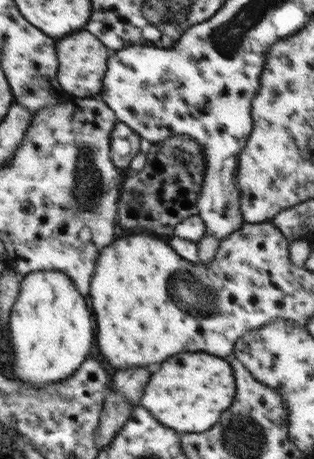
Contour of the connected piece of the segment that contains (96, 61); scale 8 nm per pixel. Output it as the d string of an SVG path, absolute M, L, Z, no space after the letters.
M88 30L74 33L74 38L62 37L55 46L58 57L57 79L62 88L78 98L88 98L104 89L104 78L108 72L110 48Z

